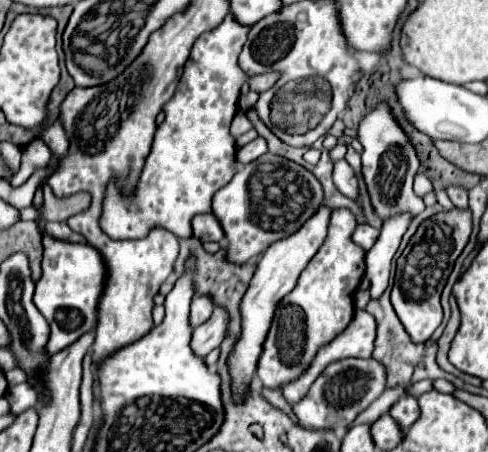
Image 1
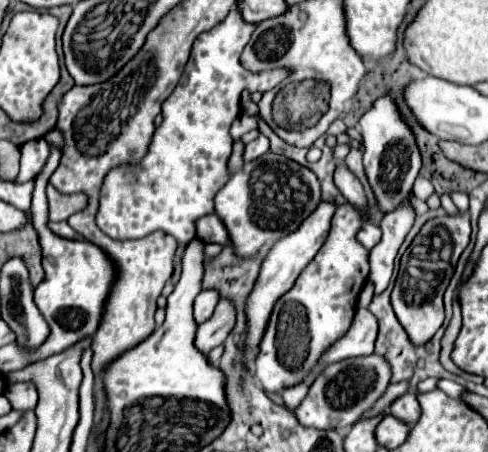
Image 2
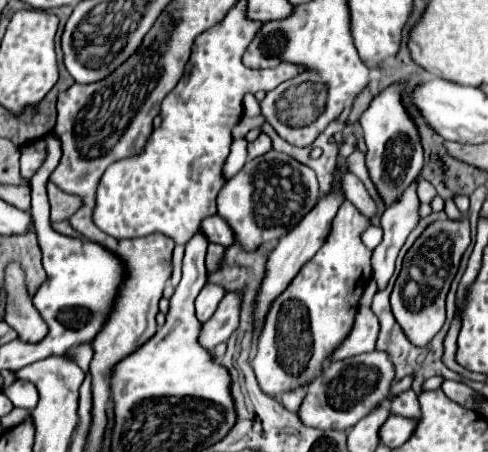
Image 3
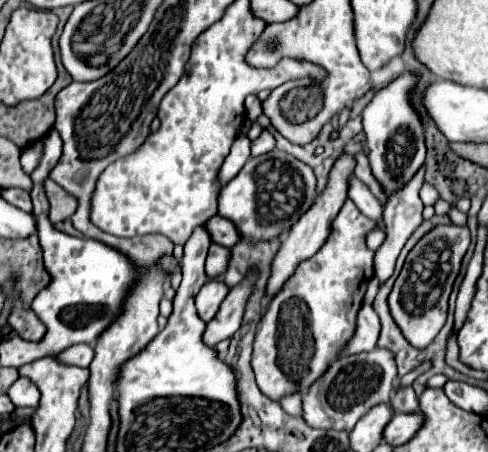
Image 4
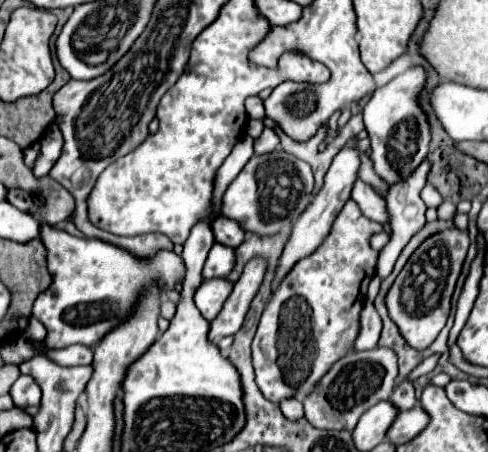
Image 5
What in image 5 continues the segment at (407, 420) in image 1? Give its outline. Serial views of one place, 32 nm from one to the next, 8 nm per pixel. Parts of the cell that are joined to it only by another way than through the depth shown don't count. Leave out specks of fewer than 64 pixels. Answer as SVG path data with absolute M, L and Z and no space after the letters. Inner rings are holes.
M400 382L394 388L394 394L390 396L390 402L396 406L396 410L412 410L418 404L412 384L410 382Z

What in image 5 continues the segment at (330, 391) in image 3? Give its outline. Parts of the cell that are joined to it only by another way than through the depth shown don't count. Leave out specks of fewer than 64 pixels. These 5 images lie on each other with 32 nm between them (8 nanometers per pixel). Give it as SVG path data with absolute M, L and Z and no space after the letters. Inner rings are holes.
M374 348L366 352L350 352L340 358L304 398L304 418L314 428L324 430L354 430L360 416L374 404L388 400L398 376L396 354L390 348Z

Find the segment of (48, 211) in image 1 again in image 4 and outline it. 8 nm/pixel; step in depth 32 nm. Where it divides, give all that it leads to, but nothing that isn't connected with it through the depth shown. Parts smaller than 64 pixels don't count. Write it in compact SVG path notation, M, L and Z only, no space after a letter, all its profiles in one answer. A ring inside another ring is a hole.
M48 178L48 200L50 200L50 222L62 222L70 218L76 212L76 198L64 188L60 188L56 182Z

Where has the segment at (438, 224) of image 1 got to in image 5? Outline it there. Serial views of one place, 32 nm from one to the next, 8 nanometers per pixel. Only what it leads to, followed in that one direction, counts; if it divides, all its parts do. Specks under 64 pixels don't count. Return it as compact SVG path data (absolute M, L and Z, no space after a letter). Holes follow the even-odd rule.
M460 228L440 230L432 234L430 238L426 238L412 252L406 266L394 280L386 296L388 314L396 322L402 336L408 340L412 348L416 350L428 348L436 340L438 332L444 328L450 314L450 298L456 286L456 280L460 276L468 246L470 246L468 230L460 230Z

